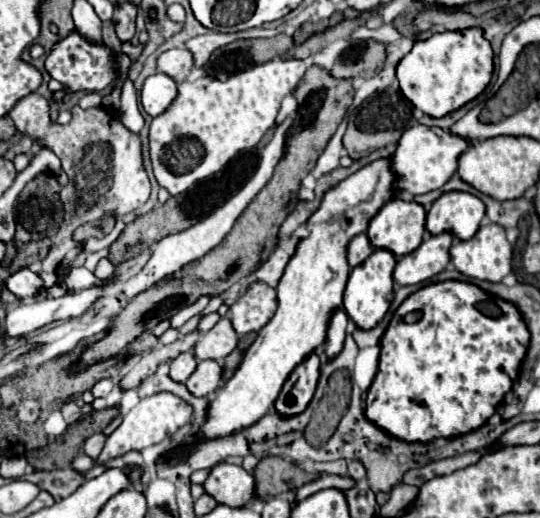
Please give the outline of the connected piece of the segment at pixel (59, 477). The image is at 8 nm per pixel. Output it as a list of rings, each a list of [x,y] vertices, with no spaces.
[[[72,467],[54,469],[54,471],[36,471],[36,469],[30,469],[30,471],[26,471],[26,475],[22,479],[32,481],[40,489],[52,493],[52,497],[56,501],[62,501],[64,497],[72,495],[86,481],[84,475],[80,471],[76,471],[76,469],[72,469]]]

